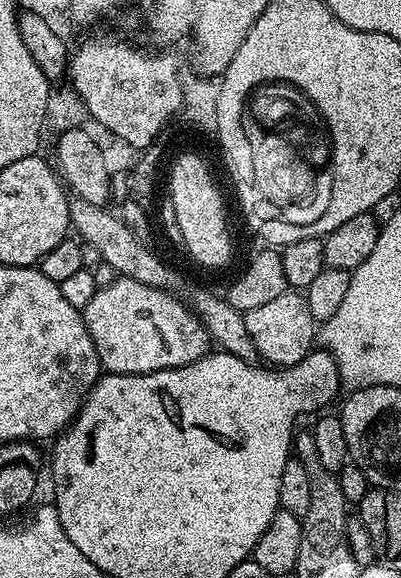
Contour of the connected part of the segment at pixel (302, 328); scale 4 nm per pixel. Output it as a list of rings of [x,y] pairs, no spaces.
[[[287,289],[279,297],[275,297],[275,301],[267,301],[264,305],[259,305],[259,309],[244,312],[244,317],[247,333],[251,333],[251,341],[255,341],[258,356],[274,368],[293,367],[314,350],[319,327],[311,317],[311,309],[307,309],[304,294],[296,290]]]

